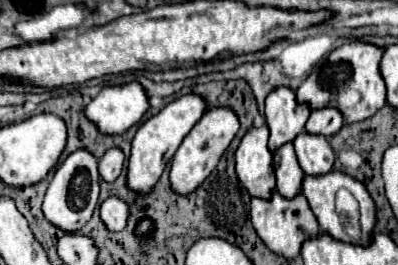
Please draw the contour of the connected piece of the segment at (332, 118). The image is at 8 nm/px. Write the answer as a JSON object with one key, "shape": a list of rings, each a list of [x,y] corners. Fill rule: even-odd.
{"shape":[[[323,107],[323,109],[315,109],[305,125],[305,129],[313,135],[323,135],[323,137],[331,137],[335,135],[345,123],[345,117],[339,109],[335,107]]]}

